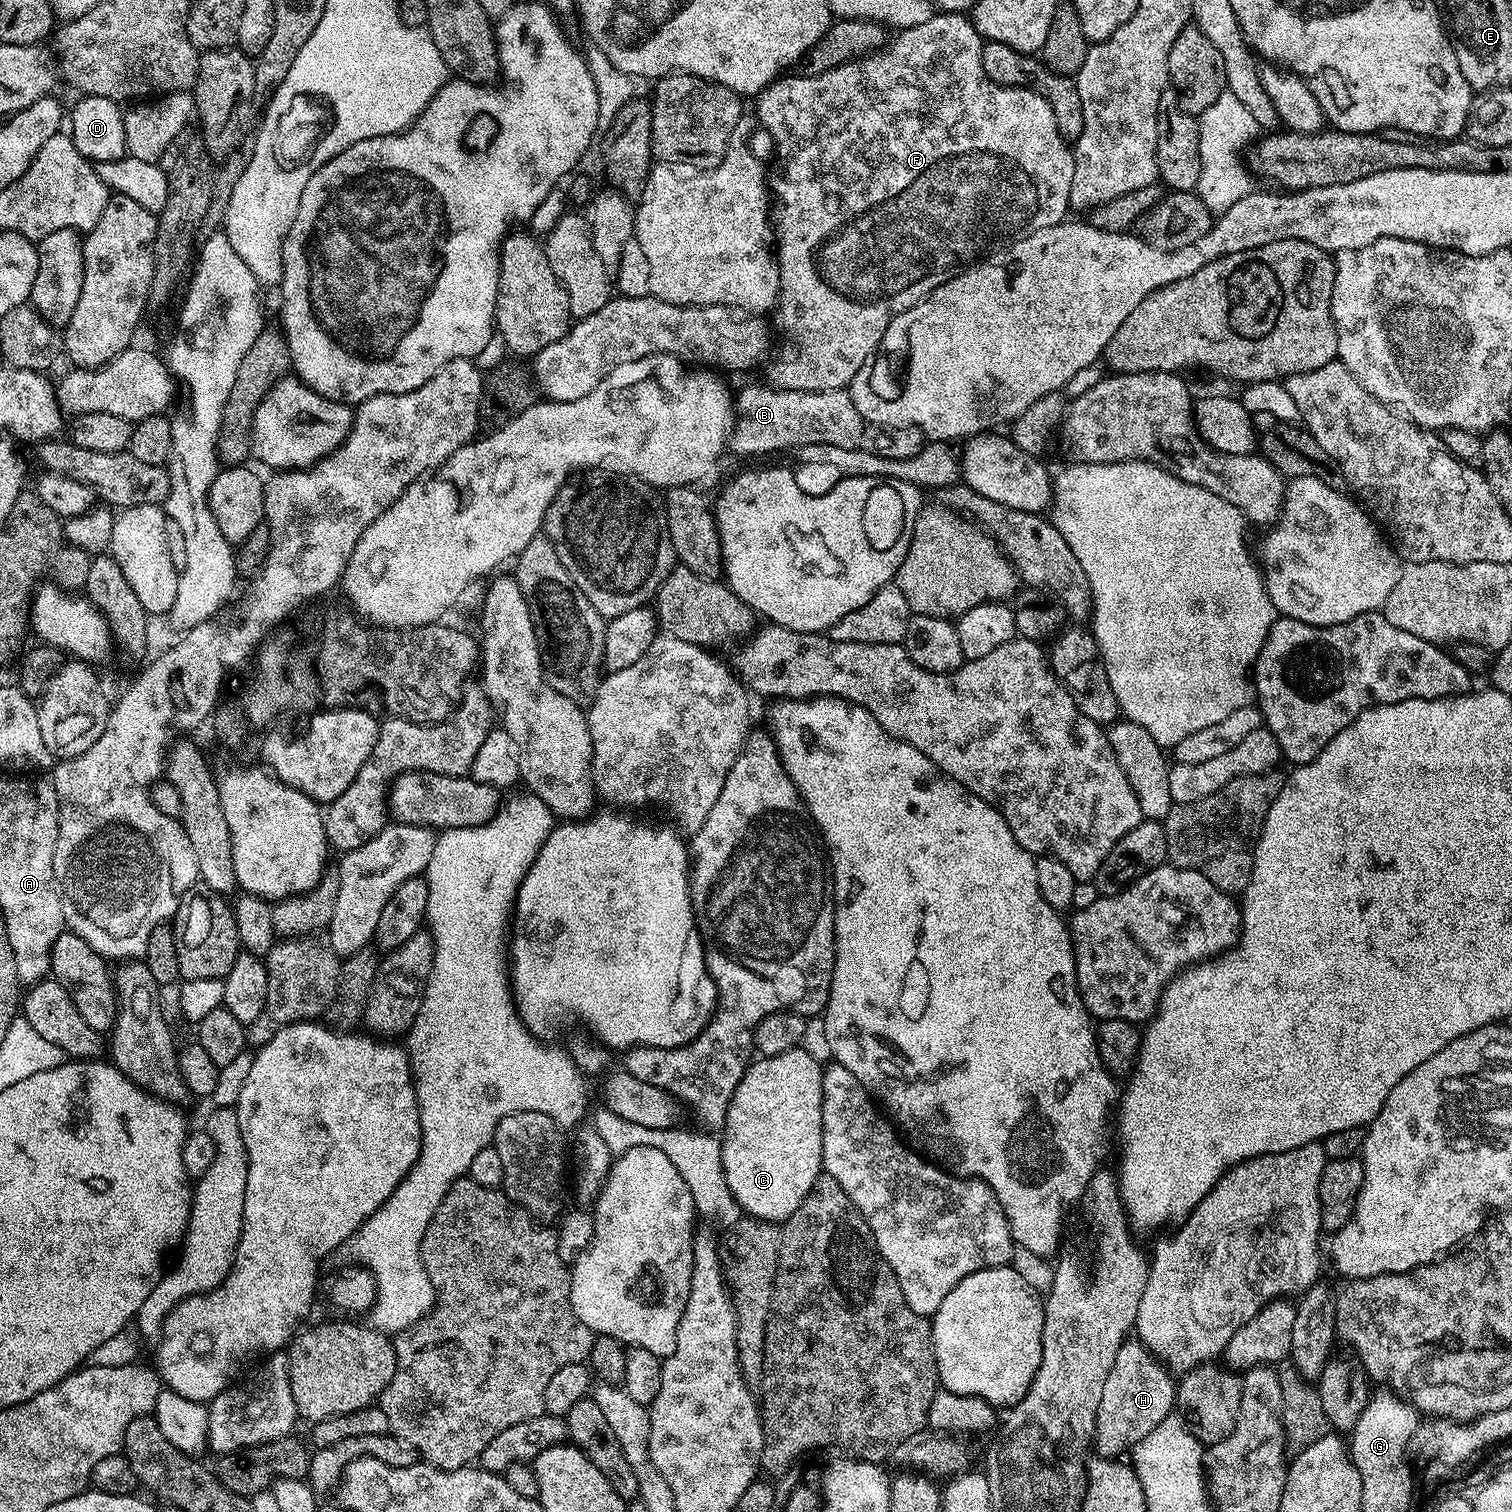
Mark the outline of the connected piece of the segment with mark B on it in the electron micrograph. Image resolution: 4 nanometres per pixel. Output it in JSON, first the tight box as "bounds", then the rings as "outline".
{"bounds":[727,384,866,456],"outline":[[[752,384],[734,396],[736,420],[727,447],[738,455],[764,456],[767,452],[784,452],[787,448],[795,450],[811,444],[854,448],[863,441],[866,421],[858,414],[858,406],[854,406],[847,391],[835,388],[825,392],[803,392],[761,384]]]}

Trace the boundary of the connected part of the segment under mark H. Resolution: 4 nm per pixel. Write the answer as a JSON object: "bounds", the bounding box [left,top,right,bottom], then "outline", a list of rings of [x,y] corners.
{"bounds":[1096,1339,1177,1450],"outline":[[[1129,1339],[1118,1350],[1110,1374],[1106,1374],[1106,1386],[1102,1386],[1102,1402],[1098,1402],[1096,1415],[1097,1435],[1103,1436],[1110,1424],[1112,1447],[1125,1448],[1125,1450],[1135,1448],[1138,1442],[1142,1442],[1142,1438],[1146,1438],[1146,1434],[1150,1434],[1150,1430],[1154,1430],[1154,1426],[1158,1426],[1158,1422],[1162,1422],[1162,1418],[1173,1415],[1176,1408],[1176,1385],[1177,1381],[1164,1361],[1158,1359],[1139,1339]]]}

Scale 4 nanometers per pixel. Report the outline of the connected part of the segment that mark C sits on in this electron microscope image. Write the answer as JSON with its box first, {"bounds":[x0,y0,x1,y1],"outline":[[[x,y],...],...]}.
{"bounds":[720,1047,824,1222],"outline":[[[802,1047],[786,1054],[760,1056],[753,1059],[742,1074],[742,1082],[730,1098],[726,1122],[720,1136],[722,1166],[726,1186],[747,1215],[758,1220],[783,1222],[802,1206],[802,1198],[810,1194],[810,1186],[822,1174],[822,1078],[824,1068]]]}

